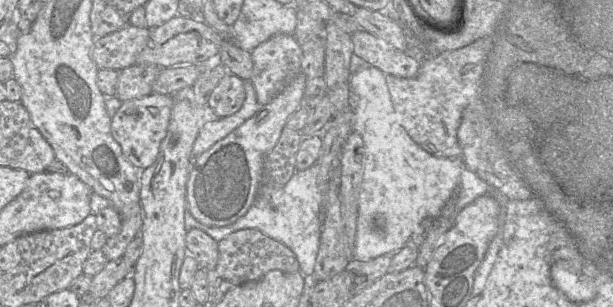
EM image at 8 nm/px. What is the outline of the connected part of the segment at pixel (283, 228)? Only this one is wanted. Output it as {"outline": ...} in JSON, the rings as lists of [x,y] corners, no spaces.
{"outline":[[[316,164],[306,170],[296,171],[282,188],[269,194],[258,194],[256,201],[247,213],[228,226],[205,226],[199,223],[186,210],[185,228],[187,232],[192,228],[201,229],[218,243],[238,230],[256,228],[289,247],[297,257],[300,265],[299,271],[306,277],[314,272],[322,230],[321,210],[323,209],[323,195],[319,189],[317,177],[318,168]]]}

